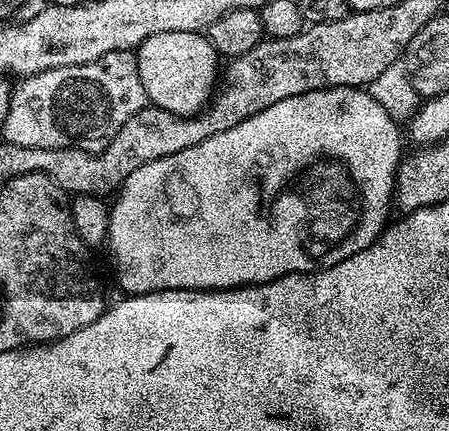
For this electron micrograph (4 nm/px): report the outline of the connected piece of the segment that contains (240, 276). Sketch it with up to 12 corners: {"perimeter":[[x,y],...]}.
{"perimeter":[[291,95],[143,163],[129,295],[317,273],[390,220],[400,124]]}

